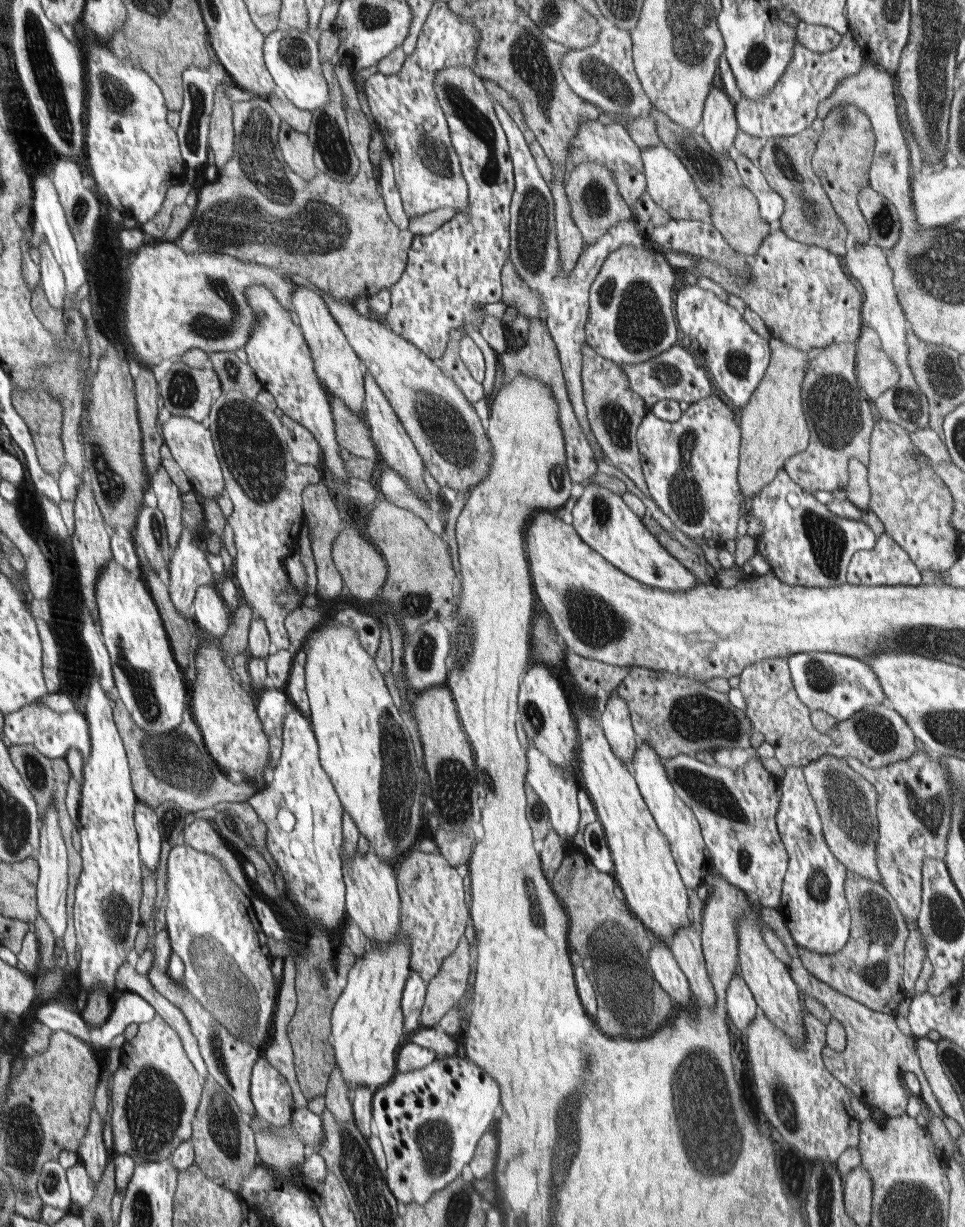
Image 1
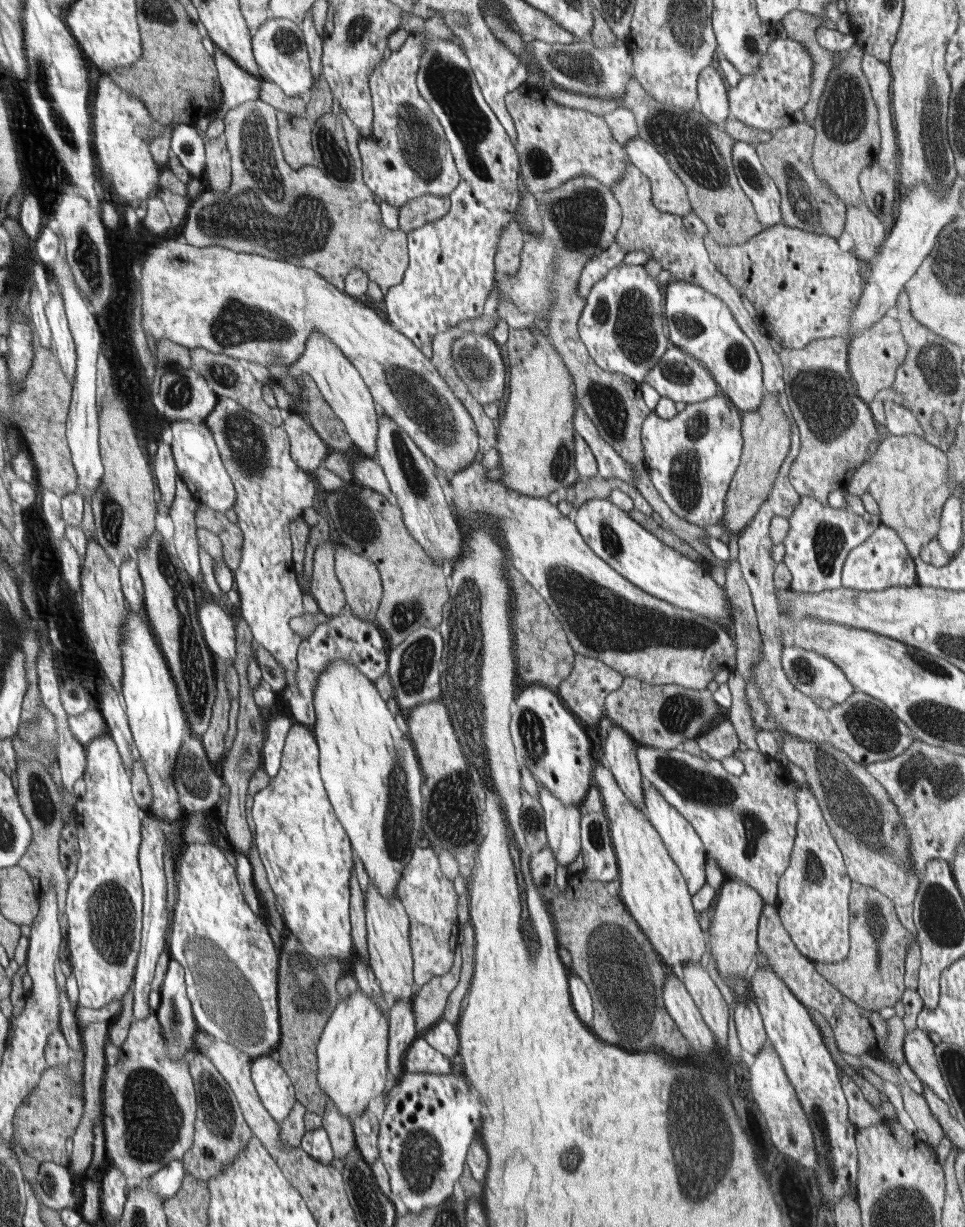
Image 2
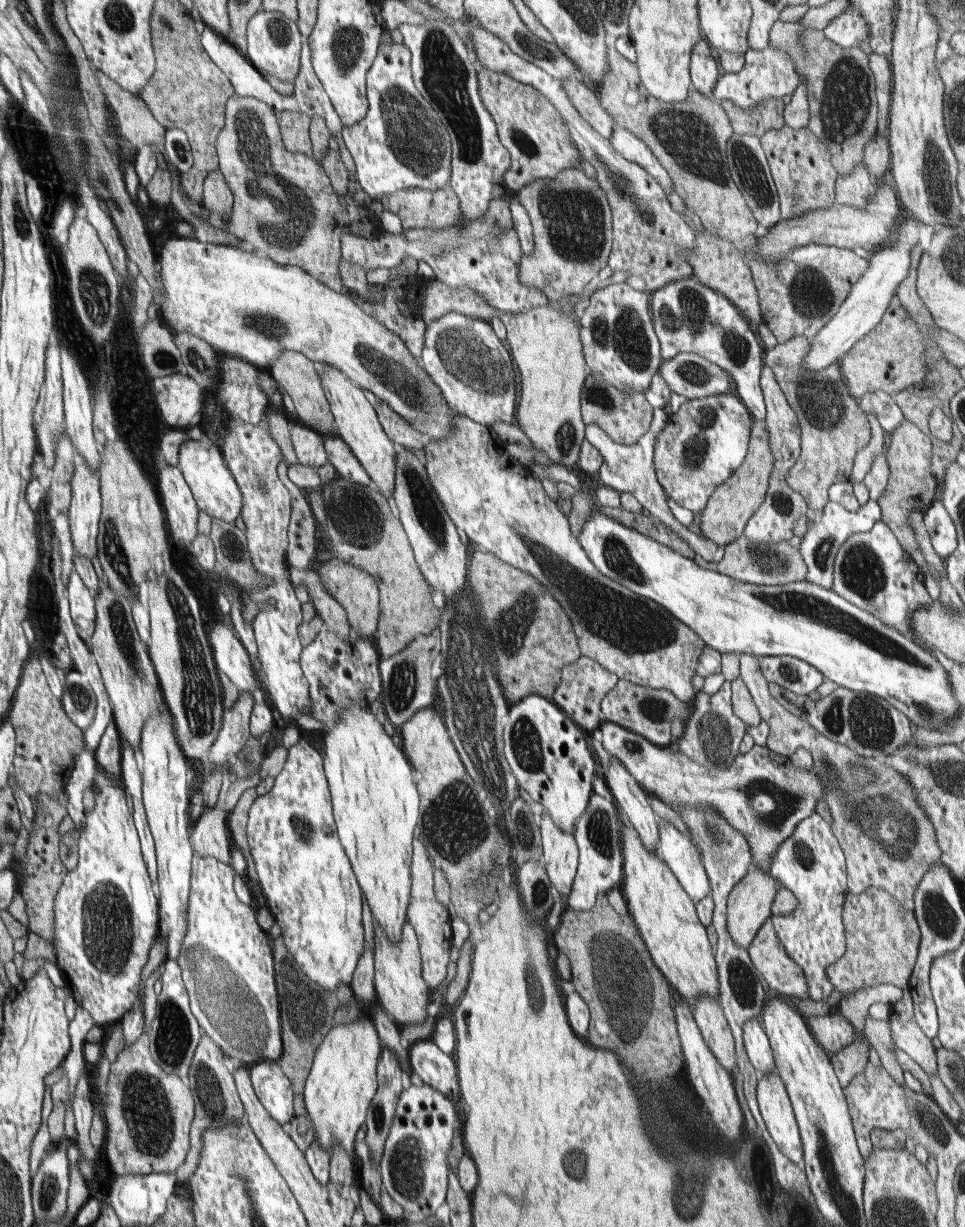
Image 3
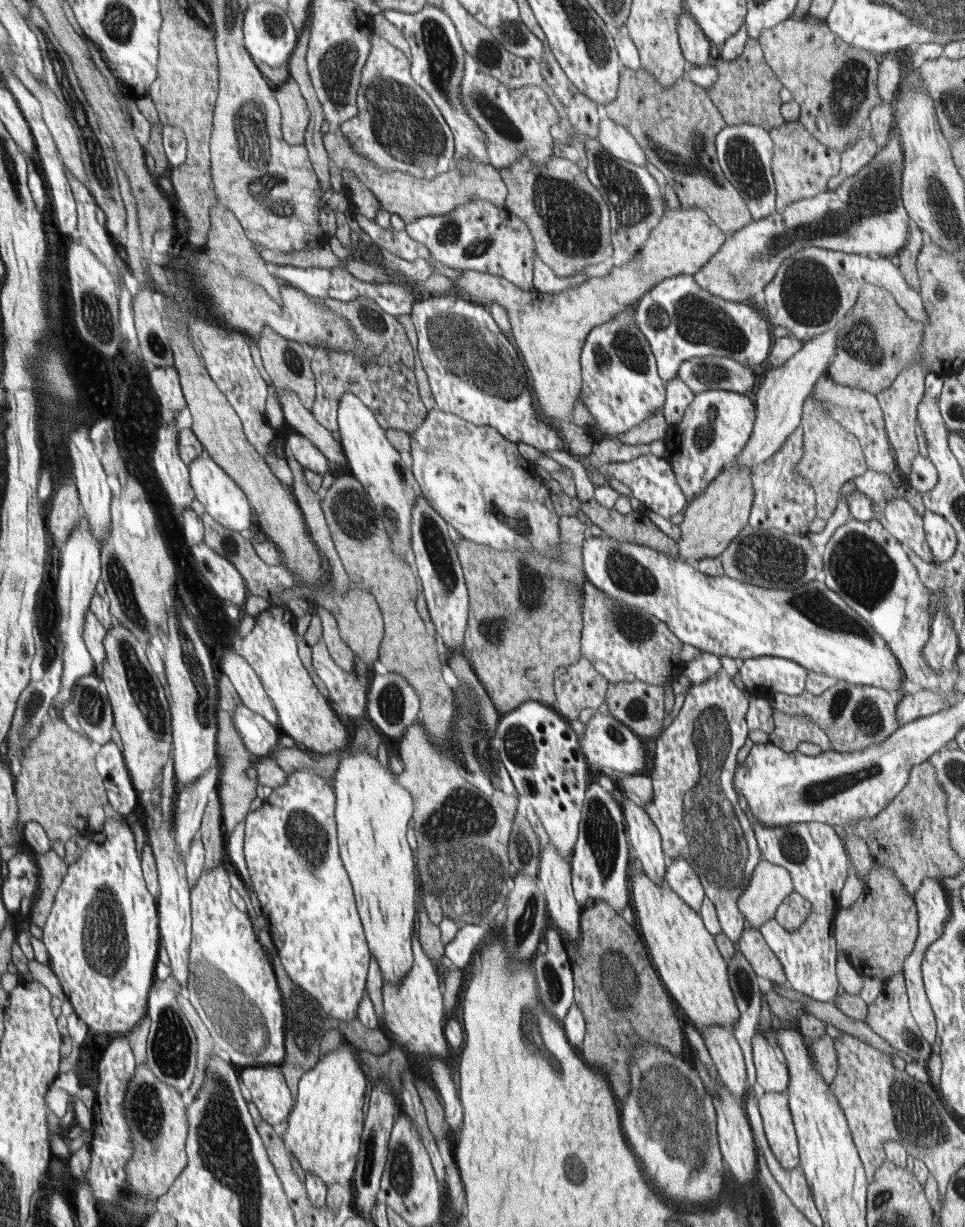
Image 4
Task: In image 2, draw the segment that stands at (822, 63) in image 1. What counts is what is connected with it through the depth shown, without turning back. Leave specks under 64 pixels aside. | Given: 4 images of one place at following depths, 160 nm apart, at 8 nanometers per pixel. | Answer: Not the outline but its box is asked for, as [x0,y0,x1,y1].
[728,39,814,132]

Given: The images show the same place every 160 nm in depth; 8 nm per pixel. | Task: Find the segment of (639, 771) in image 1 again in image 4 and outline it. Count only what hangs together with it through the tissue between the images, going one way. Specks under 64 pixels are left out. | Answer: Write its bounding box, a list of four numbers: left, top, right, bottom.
[665,855,705,914]

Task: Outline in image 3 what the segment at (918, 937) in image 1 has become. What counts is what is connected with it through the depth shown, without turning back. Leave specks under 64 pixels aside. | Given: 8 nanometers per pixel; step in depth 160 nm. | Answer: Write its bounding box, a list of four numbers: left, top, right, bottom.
[738,653,943,910]

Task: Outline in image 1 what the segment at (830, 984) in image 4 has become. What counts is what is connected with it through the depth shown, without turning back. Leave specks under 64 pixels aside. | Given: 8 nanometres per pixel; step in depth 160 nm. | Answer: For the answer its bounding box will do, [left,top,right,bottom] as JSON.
[776,766,851,955]

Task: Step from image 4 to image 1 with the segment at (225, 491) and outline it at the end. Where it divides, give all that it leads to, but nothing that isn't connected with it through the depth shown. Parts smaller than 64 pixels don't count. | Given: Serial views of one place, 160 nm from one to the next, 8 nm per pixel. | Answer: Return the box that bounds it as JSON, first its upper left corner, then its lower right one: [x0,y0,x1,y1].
[161,415,225,502]

